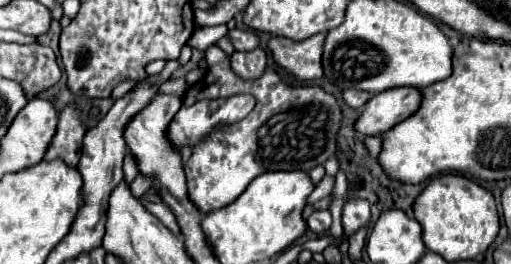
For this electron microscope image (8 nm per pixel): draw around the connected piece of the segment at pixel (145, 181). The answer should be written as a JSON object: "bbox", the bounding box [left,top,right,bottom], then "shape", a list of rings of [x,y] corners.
{"bbox":[130,173,154,197],"shape":[[[138,173],[136,179],[130,183],[130,189],[132,189],[132,193],[134,193],[136,197],[142,197],[142,195],[146,193],[146,189],[152,185],[152,181],[154,181],[152,175],[142,175],[142,173]]]}

